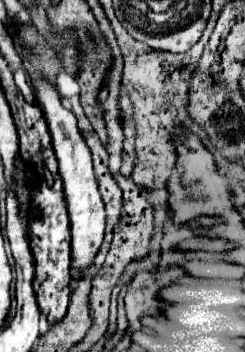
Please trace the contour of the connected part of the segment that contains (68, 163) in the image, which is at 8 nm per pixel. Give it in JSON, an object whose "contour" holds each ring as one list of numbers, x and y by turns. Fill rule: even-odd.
{"contour":[[37,78,35,80,35,90,39,94,39,102,45,110,49,132,53,138,53,150,55,158,59,162,59,176,63,180,63,192,65,192,65,202,69,210,69,230,71,230,71,262,73,262,73,280,71,280,71,292,77,288,77,282,81,280,83,272,93,264,99,246,103,242,103,230,105,230,105,208,103,200,97,188,95,172,93,172,93,162,91,162,91,152,89,146,85,144,85,138,81,130,77,128,77,118,71,110,67,110,61,102,59,90,47,80,47,78]]}

